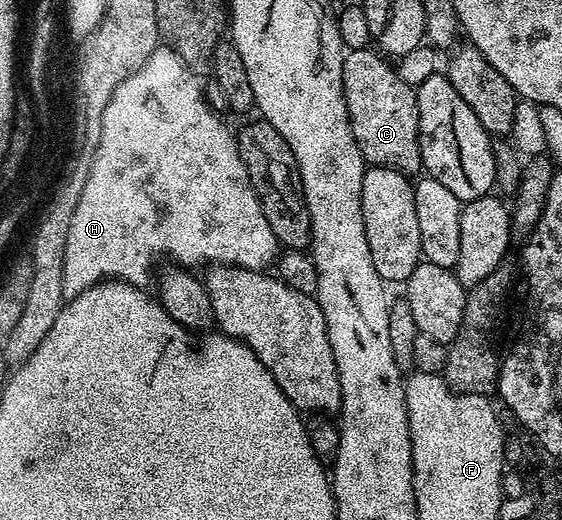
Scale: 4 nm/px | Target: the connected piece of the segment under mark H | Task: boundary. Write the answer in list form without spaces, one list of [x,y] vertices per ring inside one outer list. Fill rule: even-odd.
[[[165,46],[155,48],[154,52],[124,82],[116,86],[112,98],[108,98],[108,106],[104,106],[104,114],[98,120],[99,138],[95,146],[93,158],[88,163],[86,181],[82,187],[82,193],[78,196],[76,210],[72,214],[72,226],[68,226],[66,235],[66,249],[64,250],[64,266],[62,267],[62,294],[63,297],[78,296],[84,290],[88,290],[94,284],[102,281],[122,280],[126,284],[146,286],[151,283],[150,263],[154,256],[171,256],[173,263],[178,266],[194,266],[190,264],[202,264],[213,266],[215,264],[229,264],[236,268],[253,268],[266,270],[275,263],[280,252],[280,245],[276,234],[272,234],[272,226],[268,226],[268,218],[264,218],[264,210],[258,201],[258,195],[250,184],[248,170],[244,170],[244,162],[238,153],[238,141],[222,125],[222,120],[210,109],[206,96],[202,93],[202,84],[197,80],[195,69],[188,67],[176,52]]]

